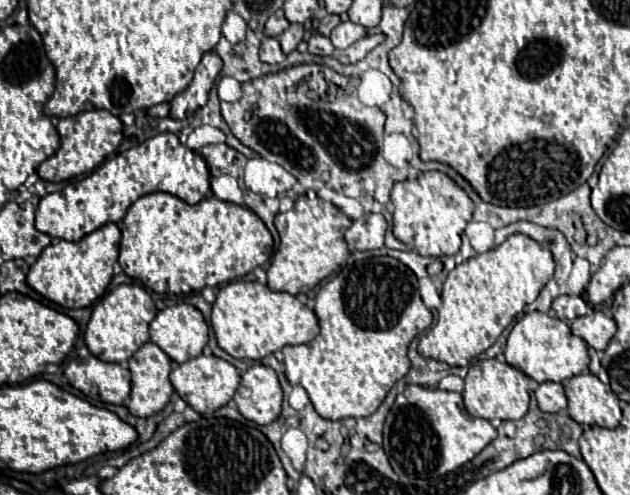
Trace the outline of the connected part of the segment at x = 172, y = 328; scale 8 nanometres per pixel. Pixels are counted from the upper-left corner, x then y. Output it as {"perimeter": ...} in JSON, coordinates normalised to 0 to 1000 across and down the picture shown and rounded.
{"perimeter":[[[287,612],[252,628],[237,657],[237,677],[278,733],[294,733],[322,713],[332,661],[313,620]]]}

